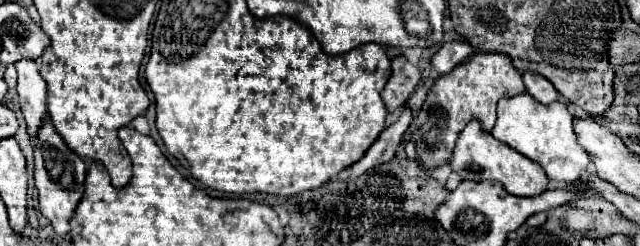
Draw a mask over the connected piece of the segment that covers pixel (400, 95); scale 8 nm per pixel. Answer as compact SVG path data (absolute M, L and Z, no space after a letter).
M399 55L391 61L391 69L393 69L393 73L381 93L381 99L389 113L393 113L395 109L399 109L407 103L409 95L413 93L413 89L417 87L419 79L421 79L419 69L415 65L411 65L403 55Z

